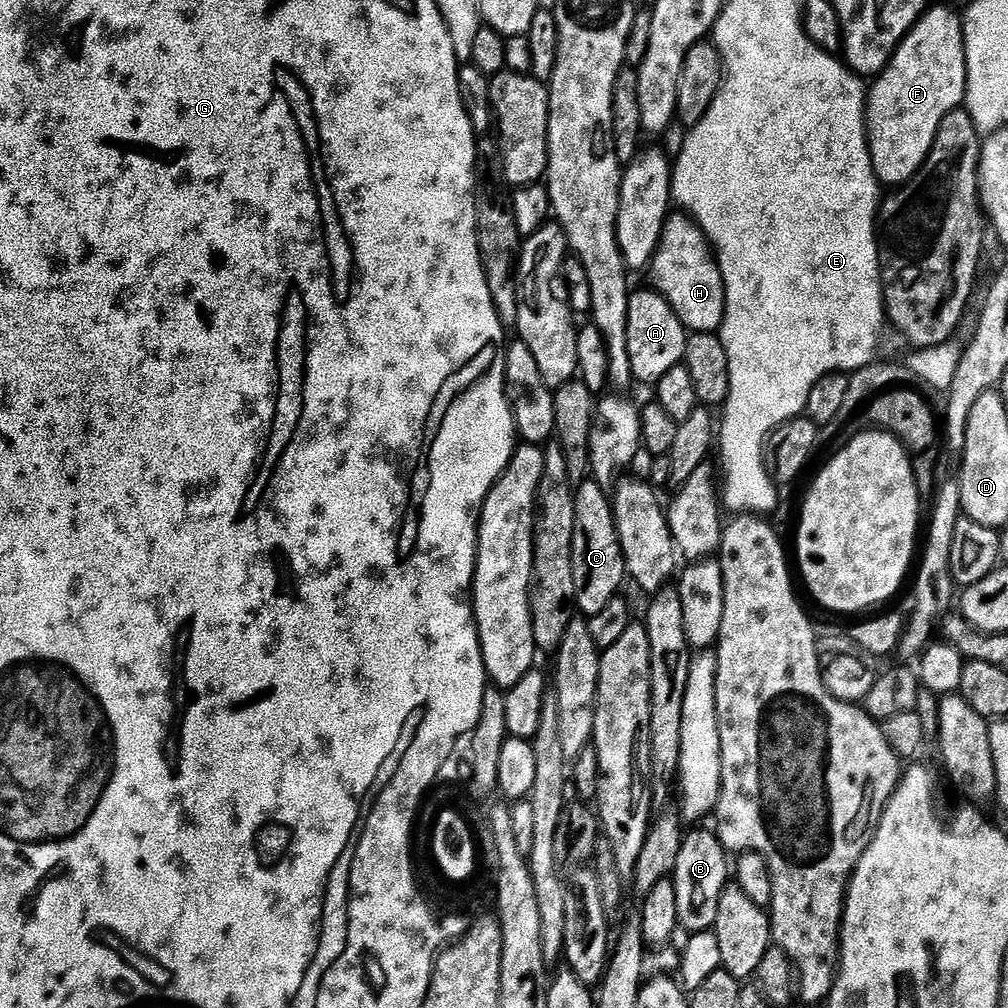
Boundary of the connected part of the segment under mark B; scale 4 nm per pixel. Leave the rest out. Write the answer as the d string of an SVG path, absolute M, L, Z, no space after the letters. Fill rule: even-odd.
M715 831L709 832L688 832L682 842L682 850L678 854L674 879L674 891L677 894L677 918L681 929L689 928L689 933L706 932L713 927L718 914L719 899L723 890L730 883L730 856L723 844L720 842L719 835Z

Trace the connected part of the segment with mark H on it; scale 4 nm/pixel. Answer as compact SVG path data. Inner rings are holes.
M687 214L679 215L669 215L664 221L664 230L650 263L651 287L664 296L666 302L670 302L674 314L678 314L685 329L719 333L726 302L720 263L716 261L708 237L700 229L700 225Z

